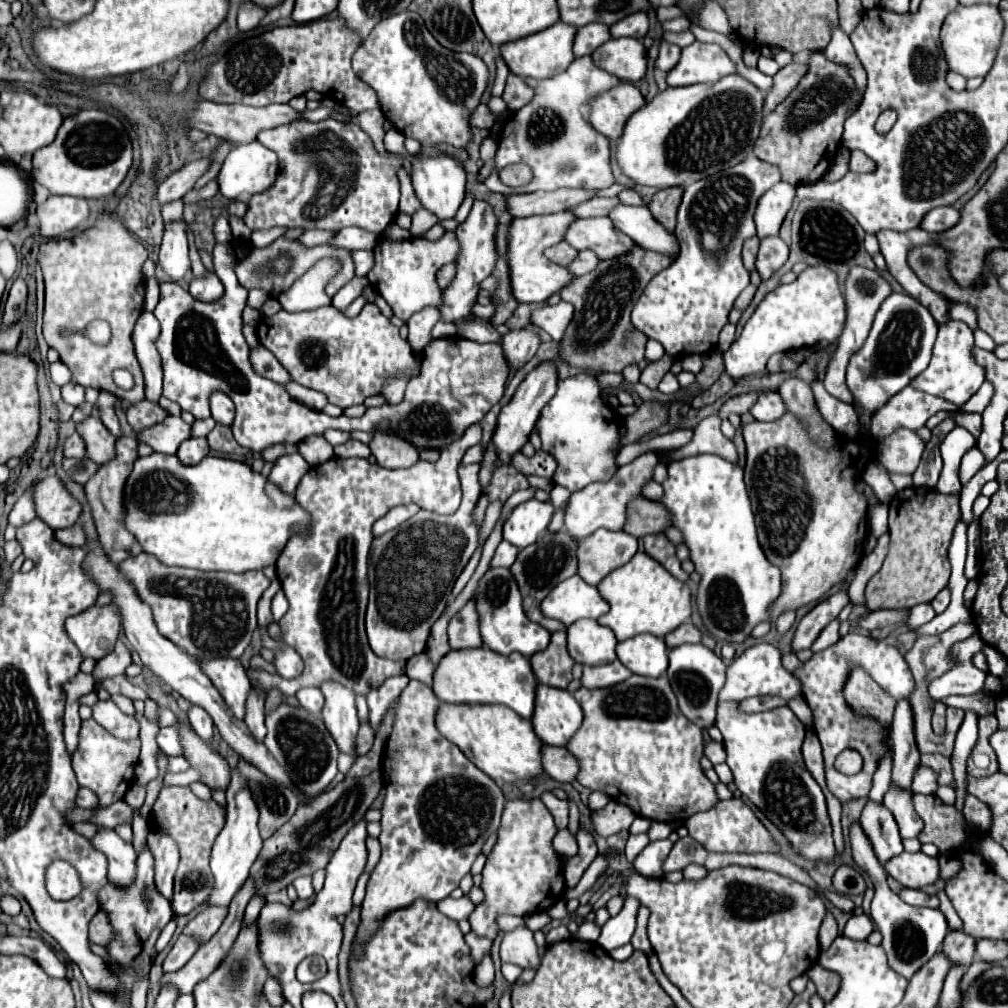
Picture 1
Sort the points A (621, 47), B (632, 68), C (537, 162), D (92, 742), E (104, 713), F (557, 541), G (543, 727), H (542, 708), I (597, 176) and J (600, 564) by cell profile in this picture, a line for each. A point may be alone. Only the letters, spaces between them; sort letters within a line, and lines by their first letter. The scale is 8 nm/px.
A B
C I
D
E
F
G H
J

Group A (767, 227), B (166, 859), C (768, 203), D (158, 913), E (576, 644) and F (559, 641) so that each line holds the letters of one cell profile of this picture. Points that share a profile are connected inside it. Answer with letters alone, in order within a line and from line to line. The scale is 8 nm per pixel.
A C
B
D
E
F

